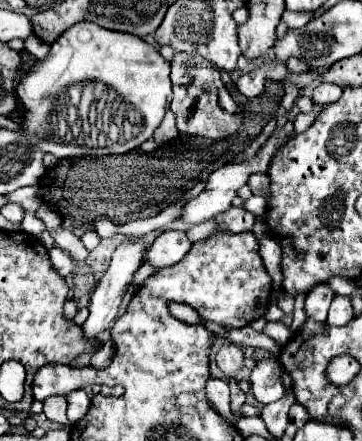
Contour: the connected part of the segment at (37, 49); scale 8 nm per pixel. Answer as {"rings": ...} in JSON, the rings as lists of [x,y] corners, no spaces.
{"rings":[[[31,34],[31,36],[25,40],[25,50],[31,52],[33,56],[35,56],[35,54],[47,54],[49,48],[51,48],[51,46],[49,46],[49,44],[43,44],[35,34]]]}

